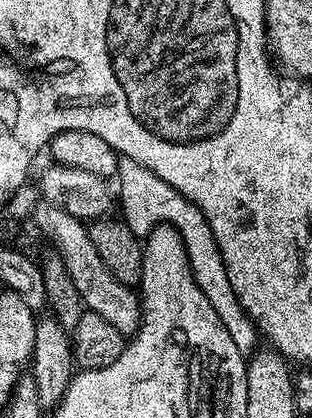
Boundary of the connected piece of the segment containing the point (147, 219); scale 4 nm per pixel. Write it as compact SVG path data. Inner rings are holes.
M120 160L117 170L117 201L123 204L122 220L126 221L129 231L140 239L147 236L161 223L172 225L181 235L185 243L185 251L189 259L189 267L193 271L193 279L201 291L205 291L205 299L209 299L213 311L217 311L217 319L225 323L225 331L233 335L233 343L237 343L237 351L250 355L257 348L257 330L247 318L247 312L241 307L237 295L233 295L233 287L229 287L229 271L225 271L225 259L221 259L221 251L217 247L217 239L213 239L213 231L201 215L201 211L185 195L181 195L165 179L157 179L149 167L141 167L141 163Z

